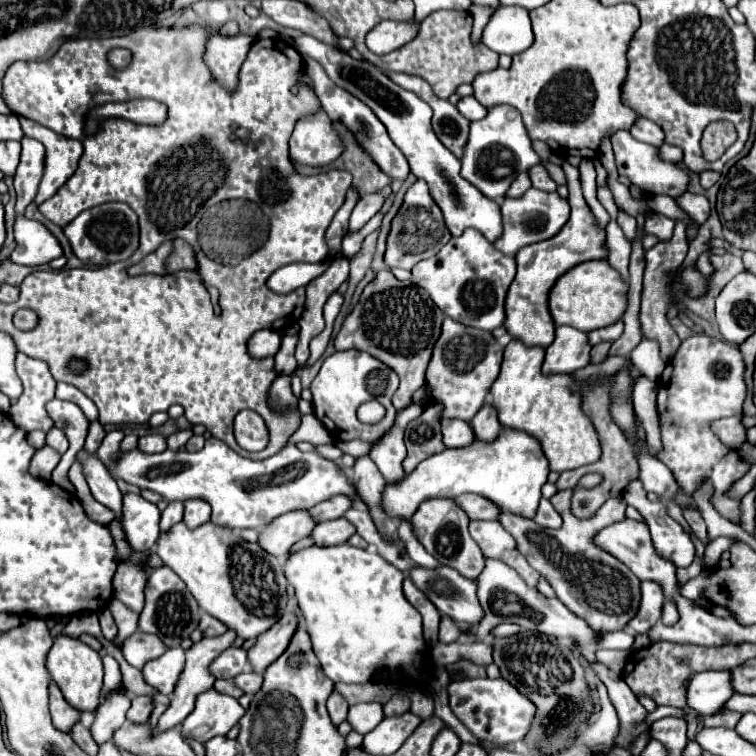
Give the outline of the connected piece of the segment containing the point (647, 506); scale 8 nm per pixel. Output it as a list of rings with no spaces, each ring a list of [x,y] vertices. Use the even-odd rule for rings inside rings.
[[[633,479],[625,487],[623,497],[627,505],[633,505],[645,517],[645,523],[651,531],[653,547],[663,559],[671,561],[675,567],[687,567],[695,559],[695,547],[689,535],[677,521],[667,515],[663,503],[651,503],[645,497],[645,489],[637,479]]]

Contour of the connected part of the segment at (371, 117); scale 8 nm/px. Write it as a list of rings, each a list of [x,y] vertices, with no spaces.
[[[305,57],[305,71],[307,71],[307,75],[311,77],[313,87],[315,87],[315,93],[317,93],[317,97],[319,97],[319,101],[321,101],[323,111],[329,115],[329,119],[331,119],[333,123],[343,123],[343,125],[355,135],[359,147],[363,147],[363,149],[371,155],[371,159],[375,159],[375,165],[379,165],[381,171],[387,171],[387,175],[391,175],[391,179],[407,179],[407,175],[409,175],[407,159],[405,159],[403,153],[393,145],[393,141],[389,139],[389,135],[387,135],[383,123],[375,117],[375,113],[373,113],[365,103],[361,103],[357,97],[353,97],[353,95],[349,95],[345,89],[337,87],[337,85],[327,77],[327,73],[323,71],[323,67],[321,67],[317,61]]]

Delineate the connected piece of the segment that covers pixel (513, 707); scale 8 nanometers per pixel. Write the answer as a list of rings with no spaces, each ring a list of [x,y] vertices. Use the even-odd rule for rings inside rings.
[[[503,677],[497,679],[463,679],[449,685],[449,705],[455,717],[481,741],[495,747],[505,747],[509,743],[523,741],[531,723],[535,719],[535,703],[519,693]]]

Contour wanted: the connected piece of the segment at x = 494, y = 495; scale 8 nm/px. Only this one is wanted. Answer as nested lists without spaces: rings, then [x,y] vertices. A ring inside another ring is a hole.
[[[503,429],[501,435],[493,443],[475,441],[463,449],[445,449],[427,457],[413,473],[407,473],[399,483],[385,485],[381,507],[391,519],[409,519],[417,505],[427,499],[455,499],[465,493],[481,495],[495,503],[501,511],[513,513],[517,517],[533,519],[539,499],[541,487],[545,485],[549,475],[547,459],[541,451],[539,441],[523,431]]]

